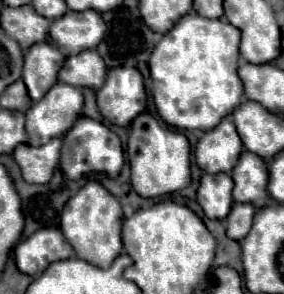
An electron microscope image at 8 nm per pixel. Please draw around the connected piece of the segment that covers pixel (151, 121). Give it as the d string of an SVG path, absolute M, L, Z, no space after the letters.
M143 112L131 124L131 134L127 142L127 156L131 164L131 184L133 190L143 198L153 198L161 194L171 194L183 190L191 184L191 148L185 134L163 128L151 114Z

